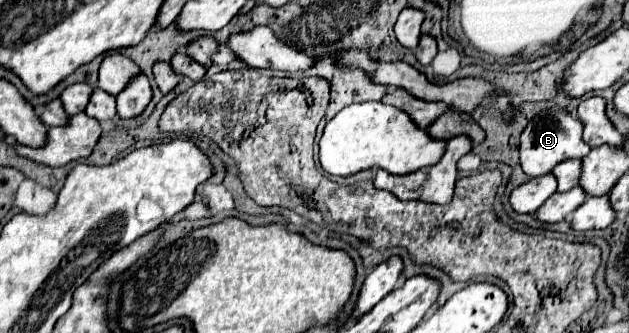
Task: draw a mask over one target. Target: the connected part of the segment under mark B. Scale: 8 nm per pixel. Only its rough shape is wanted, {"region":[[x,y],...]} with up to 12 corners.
{"region":[[570,113],[528,121],[520,165],[548,175],[560,161],[590,153]]}

